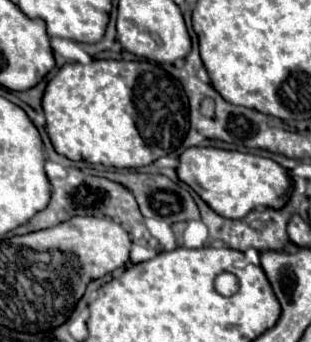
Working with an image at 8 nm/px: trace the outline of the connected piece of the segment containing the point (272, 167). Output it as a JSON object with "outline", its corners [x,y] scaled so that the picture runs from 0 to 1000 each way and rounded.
{"outline":[[[601,433],[576,456],[576,526],[608,538],[698,626],[768,643],[807,614],[852,602],[897,614],[929,591],[929,503],[871,462],[704,433]]]}

